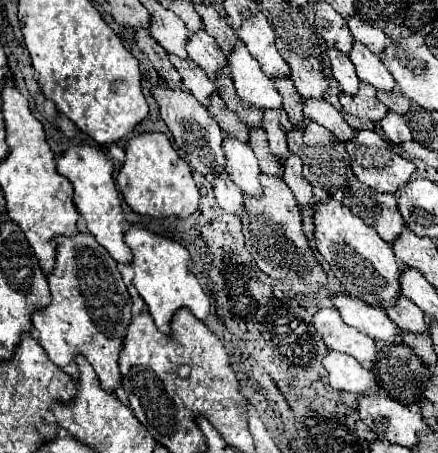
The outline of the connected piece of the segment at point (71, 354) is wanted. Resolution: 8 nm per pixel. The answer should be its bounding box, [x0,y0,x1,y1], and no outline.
[32,233,130,393]

